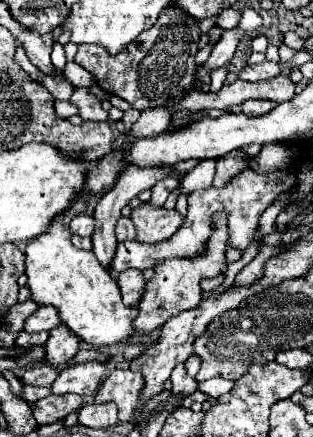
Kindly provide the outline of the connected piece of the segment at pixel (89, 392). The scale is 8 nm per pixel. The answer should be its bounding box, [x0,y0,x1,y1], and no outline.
[52,360,108,396]

